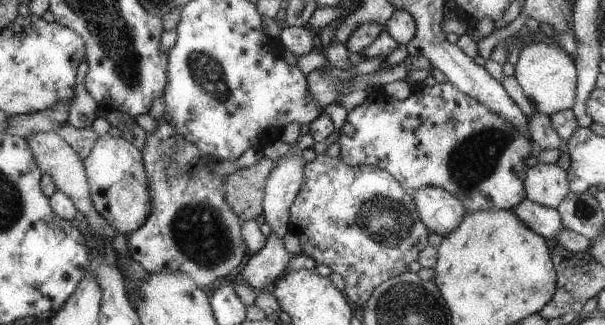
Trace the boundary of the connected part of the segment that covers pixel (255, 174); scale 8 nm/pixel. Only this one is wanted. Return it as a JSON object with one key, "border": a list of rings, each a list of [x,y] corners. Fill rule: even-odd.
{"border":[[[259,155],[257,163],[224,177],[226,199],[242,220],[255,220],[263,213],[266,181],[276,165],[273,159]]]}

